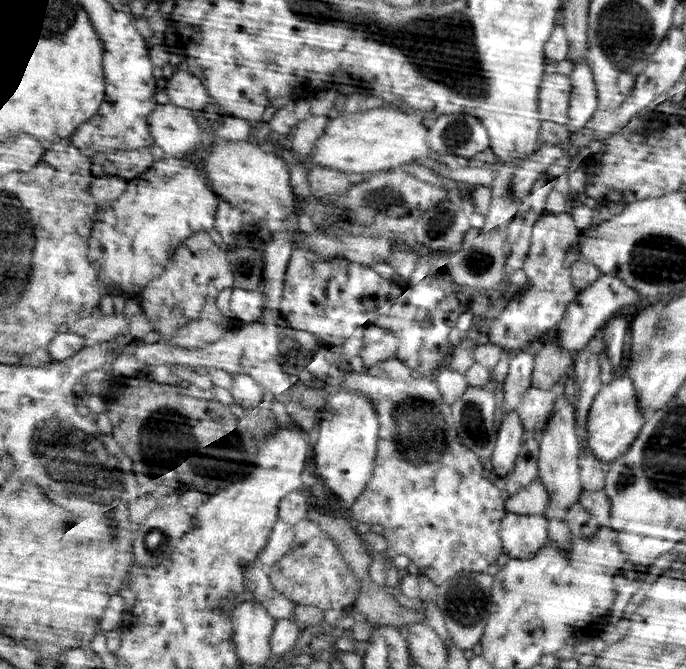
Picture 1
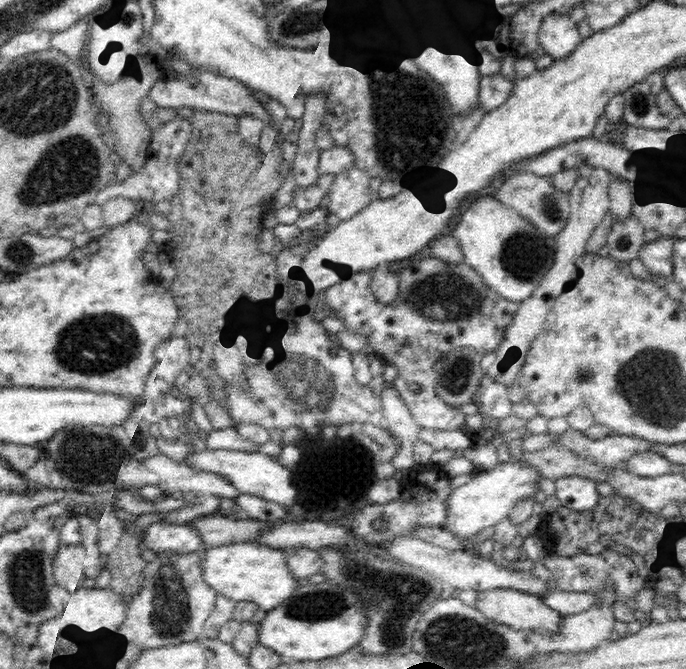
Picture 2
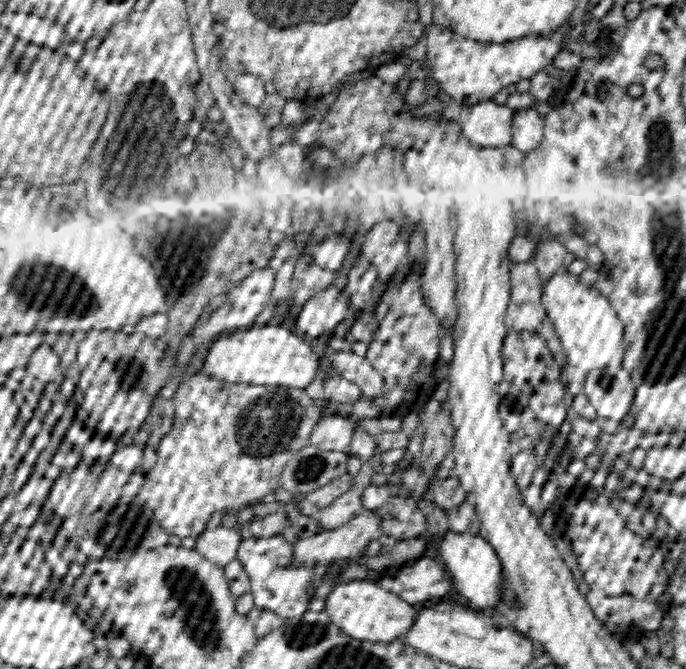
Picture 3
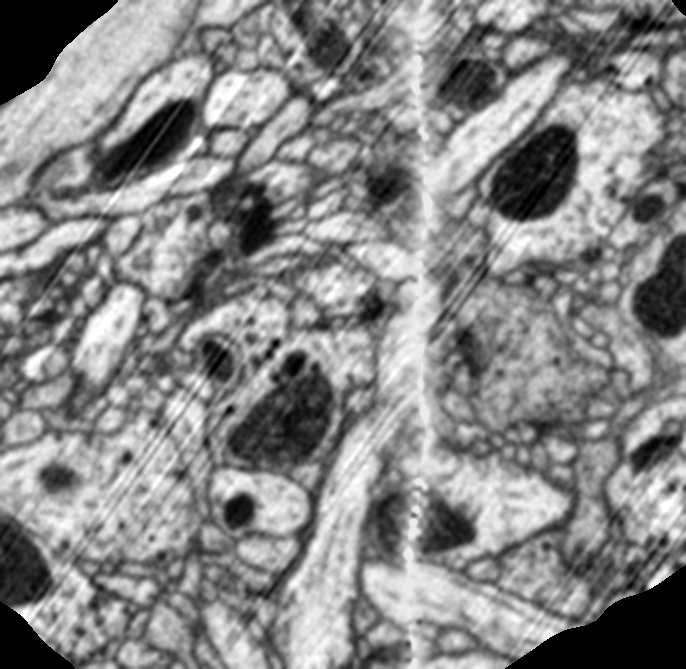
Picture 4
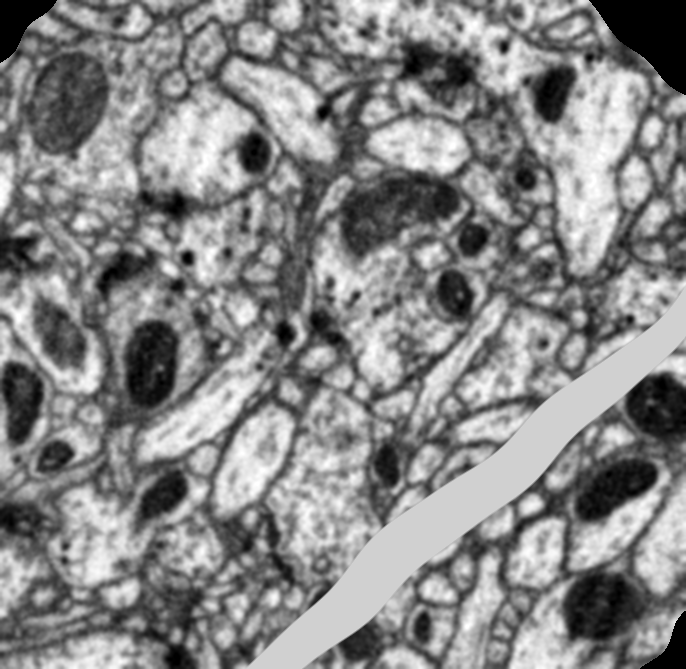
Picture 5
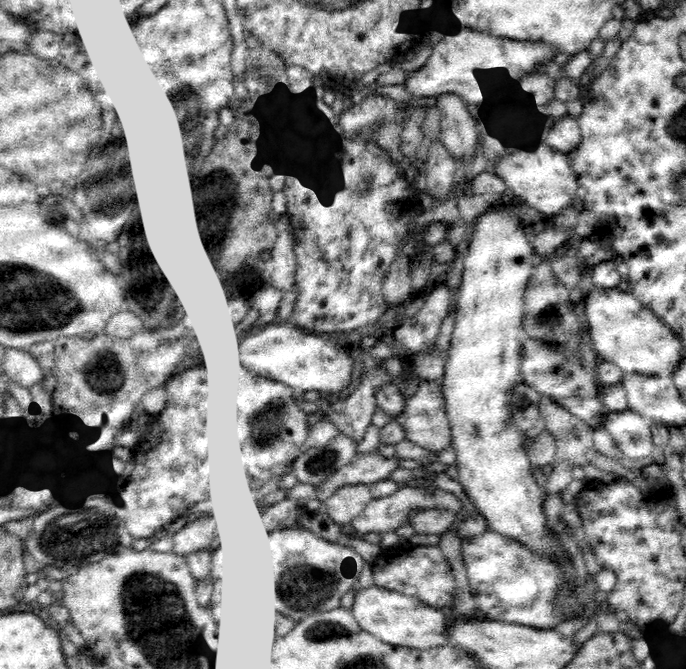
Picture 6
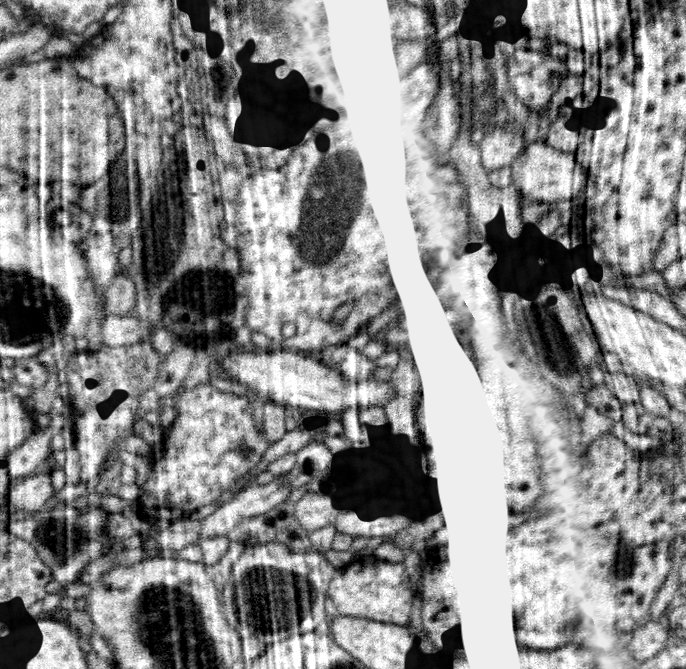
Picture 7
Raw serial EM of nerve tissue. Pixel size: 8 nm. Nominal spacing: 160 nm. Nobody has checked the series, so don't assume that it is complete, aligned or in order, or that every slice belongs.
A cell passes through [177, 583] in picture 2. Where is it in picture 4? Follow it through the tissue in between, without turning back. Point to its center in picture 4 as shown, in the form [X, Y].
[308, 28]

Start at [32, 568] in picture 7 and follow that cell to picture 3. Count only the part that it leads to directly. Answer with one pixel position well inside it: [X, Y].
[18, 566]

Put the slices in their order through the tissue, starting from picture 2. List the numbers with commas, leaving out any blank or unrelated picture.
2, 4, 5, 1, 3, 6, 7

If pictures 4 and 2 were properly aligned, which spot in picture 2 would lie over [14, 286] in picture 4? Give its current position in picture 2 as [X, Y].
[569, 572]

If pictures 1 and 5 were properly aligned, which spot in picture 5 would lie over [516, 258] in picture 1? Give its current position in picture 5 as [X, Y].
[494, 318]

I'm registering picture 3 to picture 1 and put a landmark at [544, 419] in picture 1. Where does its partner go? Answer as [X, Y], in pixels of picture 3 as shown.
[326, 539]

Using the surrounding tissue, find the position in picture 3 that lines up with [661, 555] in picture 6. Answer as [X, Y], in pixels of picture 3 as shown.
[641, 561]

